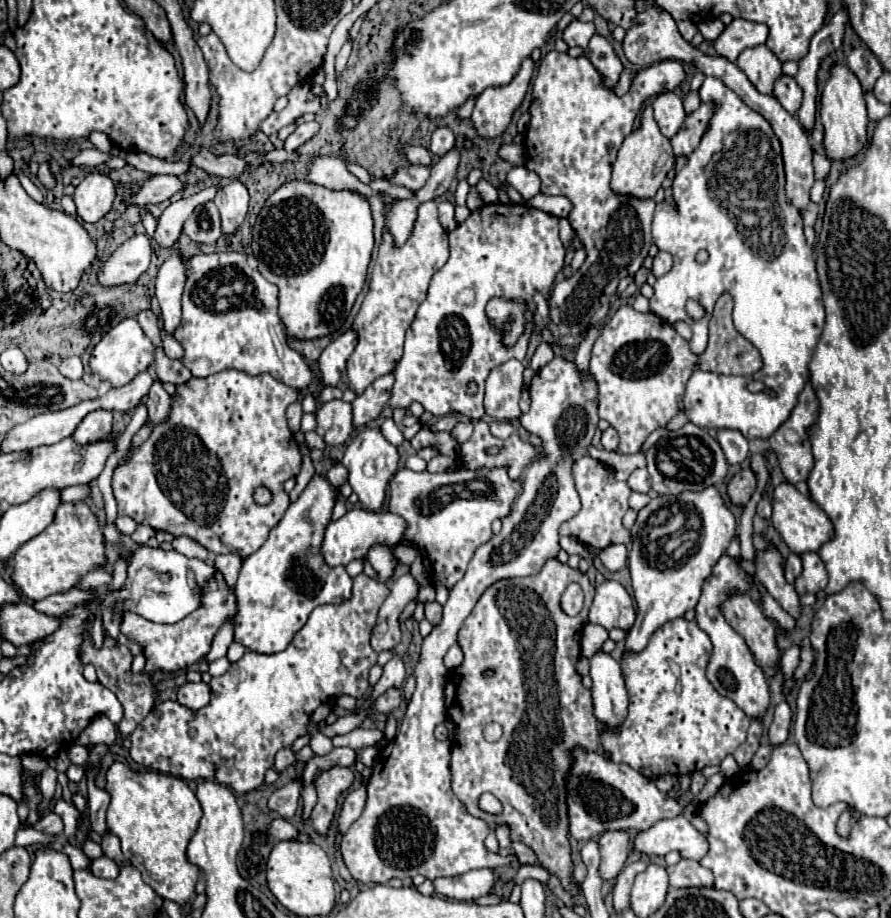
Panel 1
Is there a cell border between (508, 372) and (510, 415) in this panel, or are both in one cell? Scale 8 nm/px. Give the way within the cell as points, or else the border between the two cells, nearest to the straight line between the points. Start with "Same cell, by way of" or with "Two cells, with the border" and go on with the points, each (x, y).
Same cell, by way of (513, 403)

